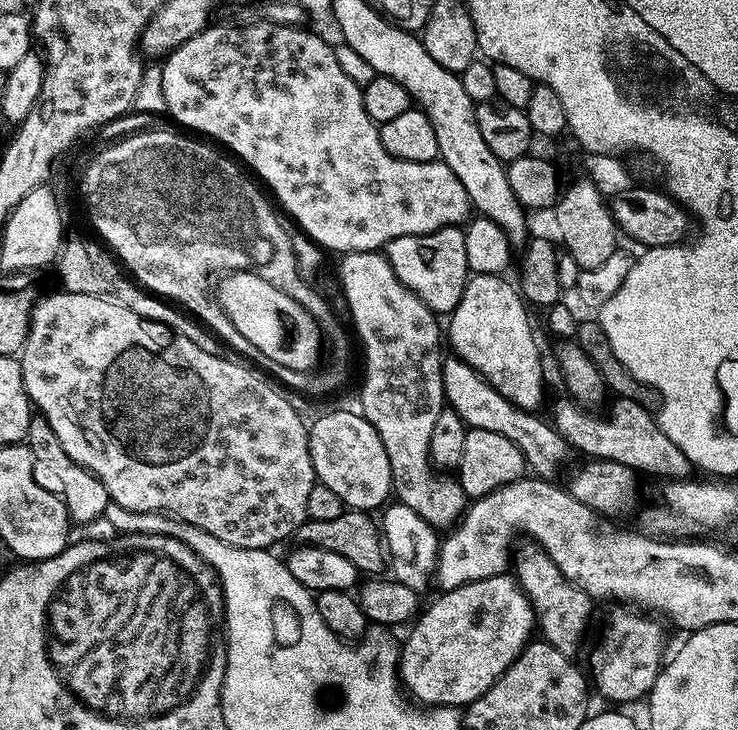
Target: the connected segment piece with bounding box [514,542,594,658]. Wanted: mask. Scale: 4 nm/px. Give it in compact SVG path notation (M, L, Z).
M524 542L514 552L514 578L520 583L520 589L526 594L536 612L536 628L542 635L543 643L554 646L563 656L575 657L575 652L580 648L580 639L592 620L592 607L594 601L587 596L558 566L554 566L554 558L546 554L540 545L535 542Z

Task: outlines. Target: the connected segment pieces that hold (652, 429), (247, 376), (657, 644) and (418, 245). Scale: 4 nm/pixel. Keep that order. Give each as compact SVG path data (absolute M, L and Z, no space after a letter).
M563 398L552 408L551 423L566 438L566 442L573 449L576 448L588 458L622 462L622 466L630 466L638 474L644 472L648 476L661 476L661 481L687 480L693 475L692 463L674 446L671 438L662 434L655 415L647 412L641 404L633 400L613 399L607 405L608 413L605 416L595 416L595 411L585 405L576 403L571 398Z
M55 290L49 296L41 295L36 303L32 305L32 317L28 323L28 337L23 348L18 353L20 369L22 370L22 382L29 400L32 401L33 409L39 415L43 416L46 422L50 422L50 430L54 430L54 438L58 438L58 442L62 442L62 450L66 450L66 454L78 466L82 466L86 470L90 470L102 482L102 486L106 486L108 498L111 503L122 506L126 510L134 510L135 512L162 512L165 516L172 517L173 520L181 520L190 526L196 526L198 530L206 530L206 534L214 534L214 538L219 538L221 542L226 542L230 546L238 546L239 548L266 548L271 549L272 544L276 544L279 540L291 537L298 530L298 526L302 526L308 519L306 514L306 501L309 498L310 490L314 490L317 484L316 475L314 474L314 462L310 462L310 446L308 445L309 425L304 424L302 417L296 413L296 408L287 400L285 393L267 376L261 374L255 367L249 366L247 363L226 362L226 358L218 358L214 354L206 354L206 350L194 346L194 342L190 342L190 338L182 338L182 334L178 334L174 330L170 330L166 326L162 326L153 320L143 320L138 314L134 314L134 310L126 310L126 306L109 300L106 296L95 296L94 294L74 294L73 292L65 292L63 290Z
M624 610L620 620L614 621L612 629L605 634L604 641L593 650L591 683L595 691L597 688L606 699L616 703L613 705L628 706L624 704L631 700L643 701L651 692L666 660L665 625L660 625L659 622L661 623L655 615L645 614L640 610Z
M463 227L439 228L421 236L399 236L387 244L386 255L402 286L409 288L431 312L451 314L456 309L470 279Z

